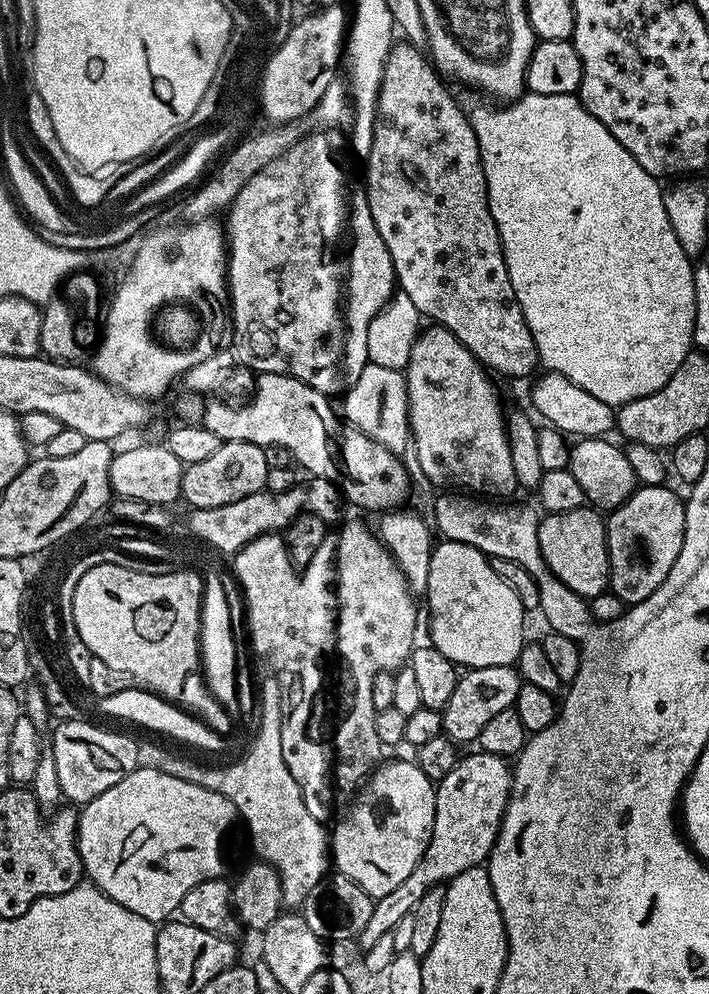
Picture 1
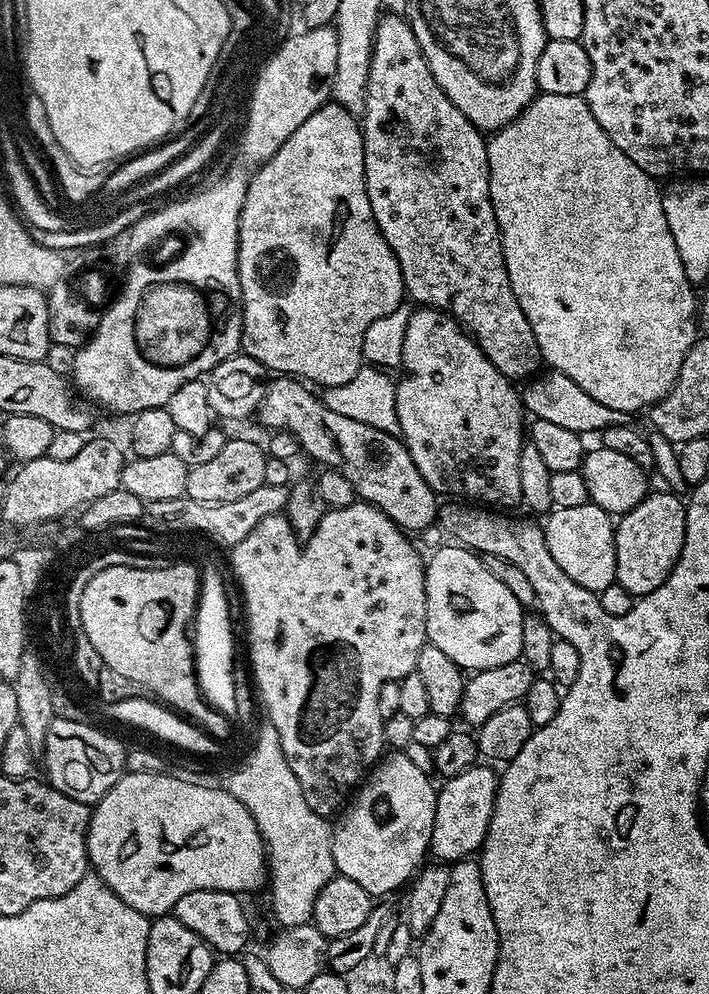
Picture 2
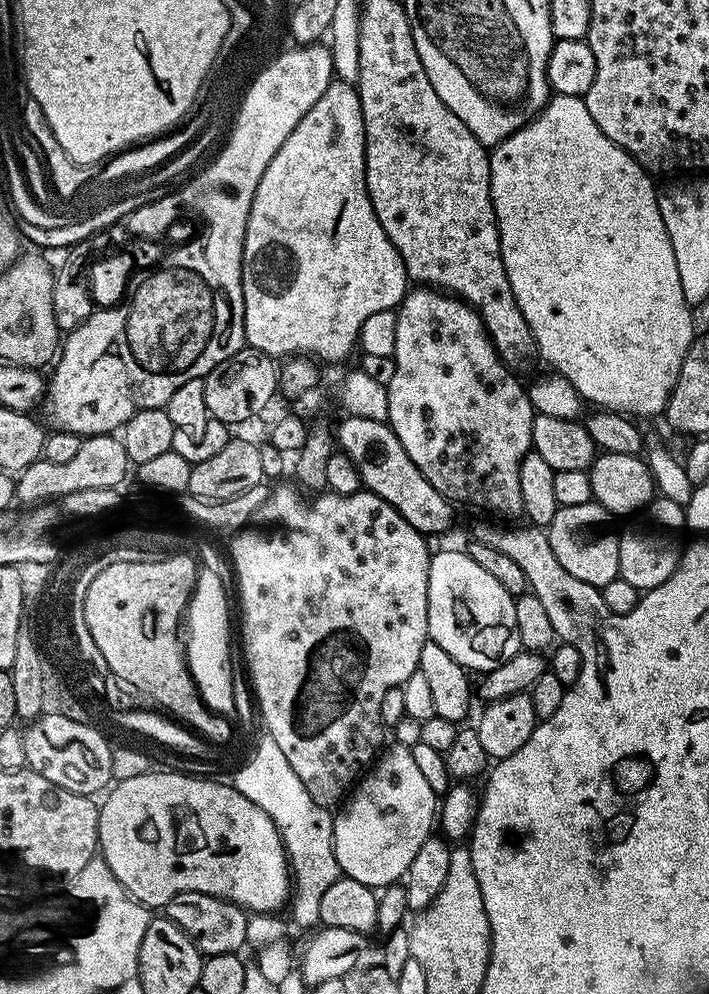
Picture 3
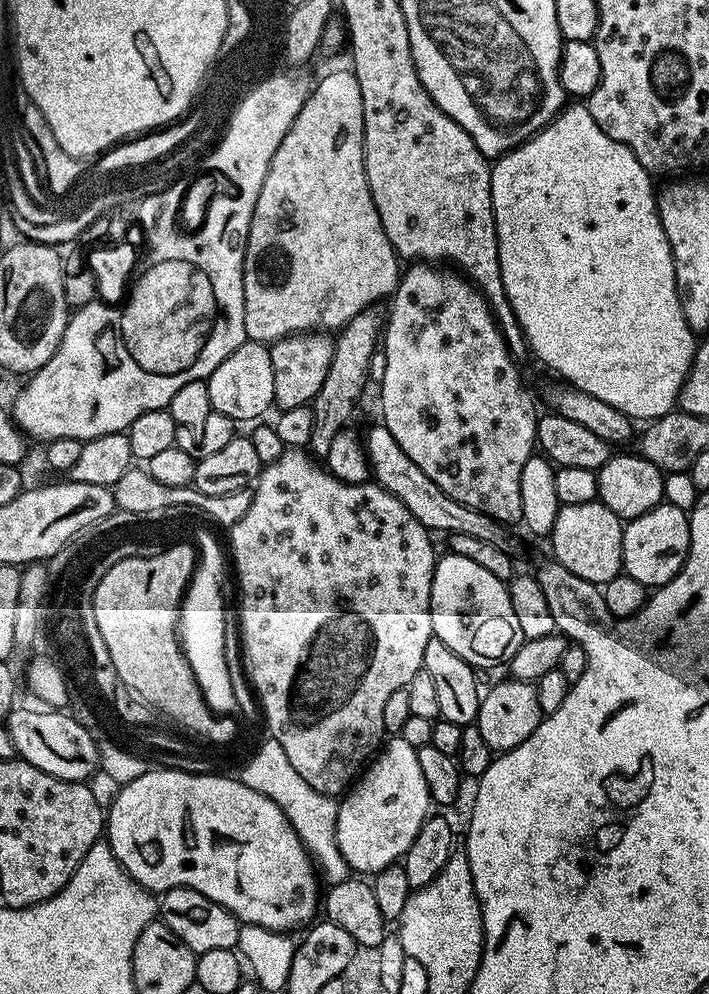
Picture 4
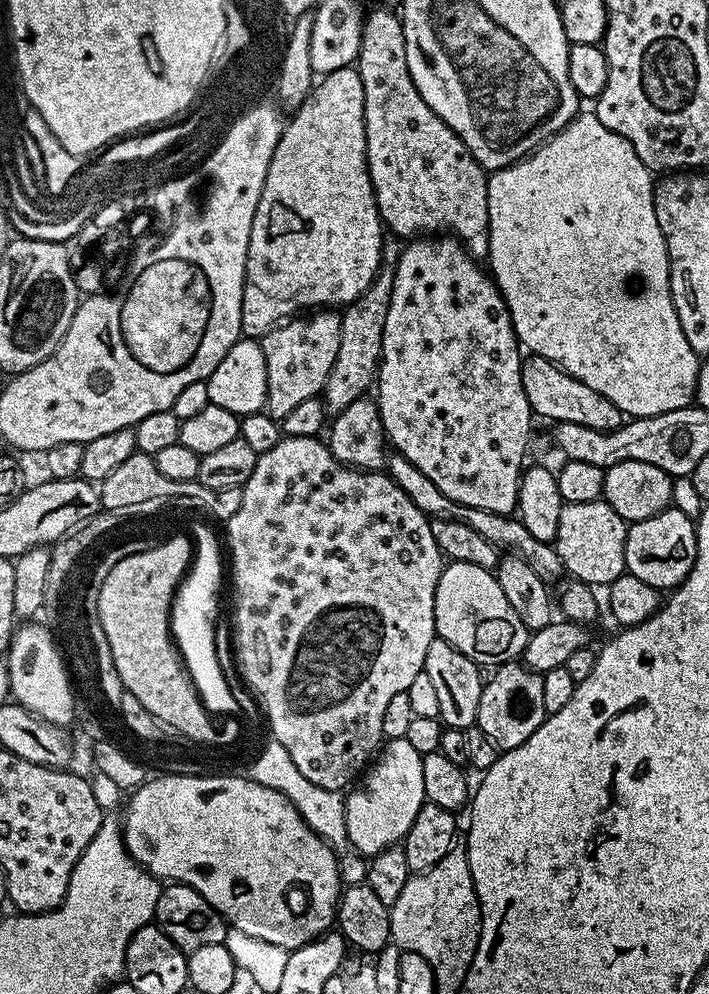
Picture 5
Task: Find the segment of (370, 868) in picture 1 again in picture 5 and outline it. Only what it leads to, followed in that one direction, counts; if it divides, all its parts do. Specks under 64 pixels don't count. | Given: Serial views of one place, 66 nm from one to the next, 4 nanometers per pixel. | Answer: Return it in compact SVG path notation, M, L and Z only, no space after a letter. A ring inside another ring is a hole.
M408 740L387 741L355 787L347 793L344 802L346 834L361 856L371 858L382 850L399 845L410 826L414 826L418 810L422 810L426 803L422 786L423 761L423 756L410 746Z

